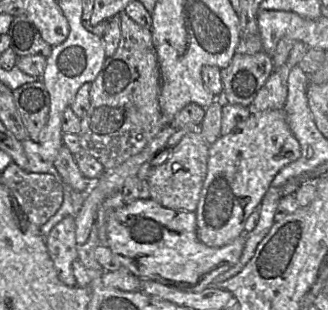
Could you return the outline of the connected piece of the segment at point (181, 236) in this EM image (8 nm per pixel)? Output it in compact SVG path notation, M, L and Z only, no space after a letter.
M152 198L138 199L109 214L105 244L116 263L140 279L150 279L188 292L200 292L239 262L247 234L225 246L210 247L200 241L196 228L195 212L170 209Z

